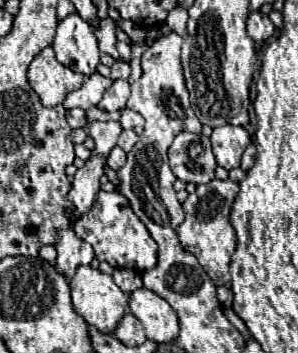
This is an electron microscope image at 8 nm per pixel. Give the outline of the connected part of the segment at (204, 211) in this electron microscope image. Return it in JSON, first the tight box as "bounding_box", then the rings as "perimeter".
{"bounding_box":[177,180,239,286],"perimeter":[[[211,180],[209,184],[201,184],[195,190],[195,200],[191,196],[183,202],[185,220],[177,228],[177,236],[185,250],[193,252],[199,260],[199,264],[205,268],[205,272],[211,276],[211,280],[217,286],[229,286],[231,274],[229,274],[229,260],[233,254],[233,248],[237,244],[235,230],[229,222],[229,210],[239,192],[239,184],[233,180]]]}

